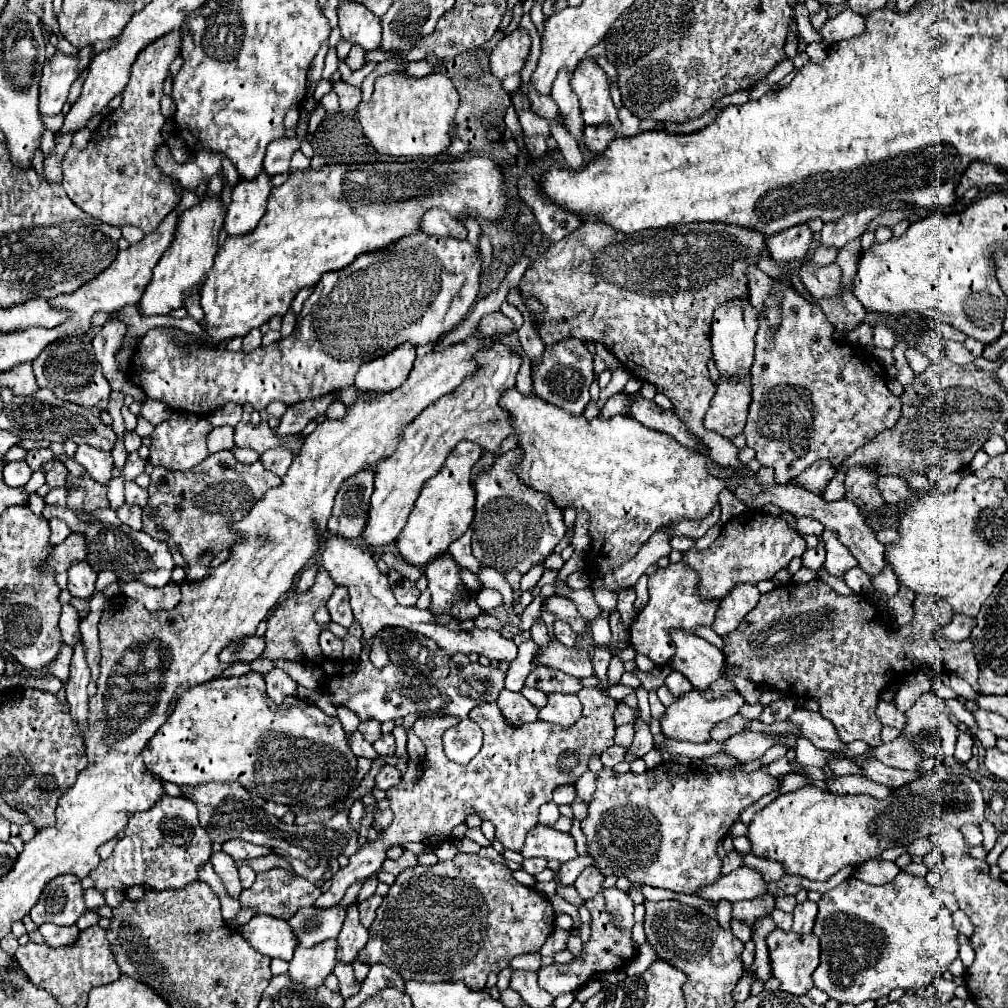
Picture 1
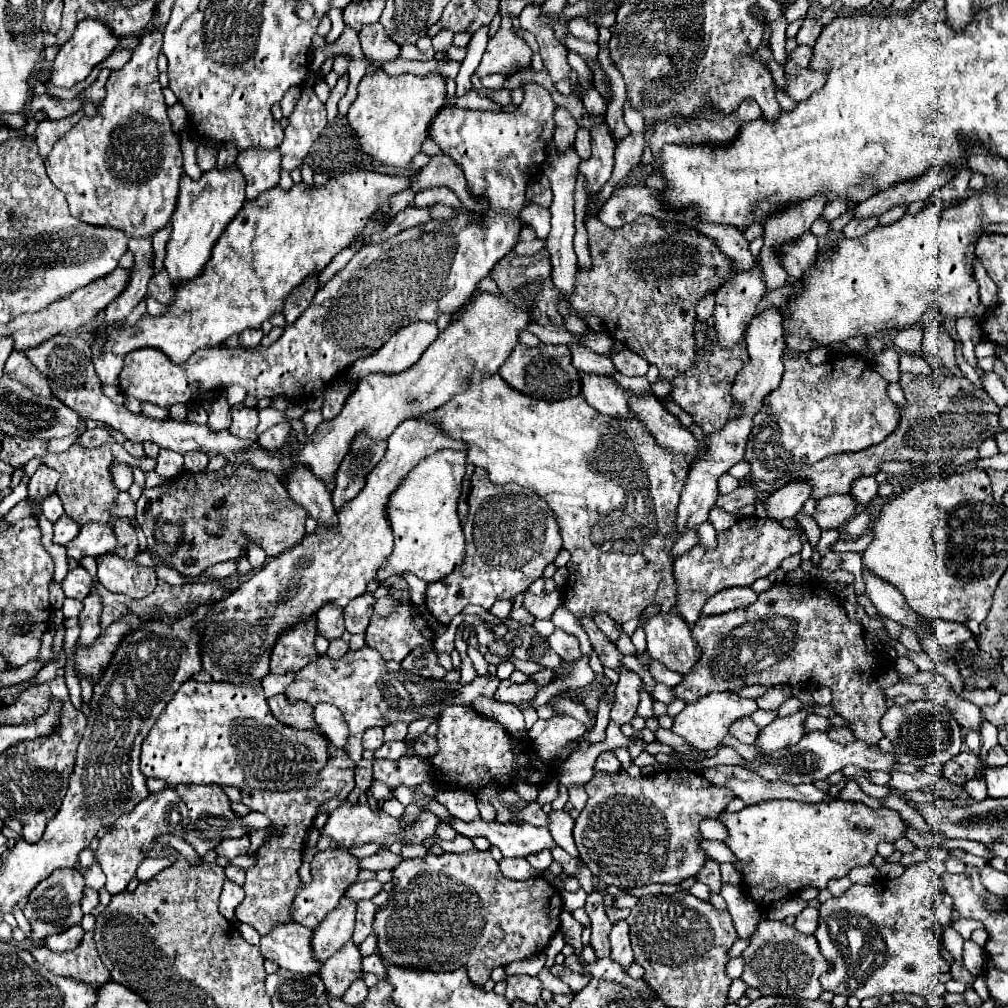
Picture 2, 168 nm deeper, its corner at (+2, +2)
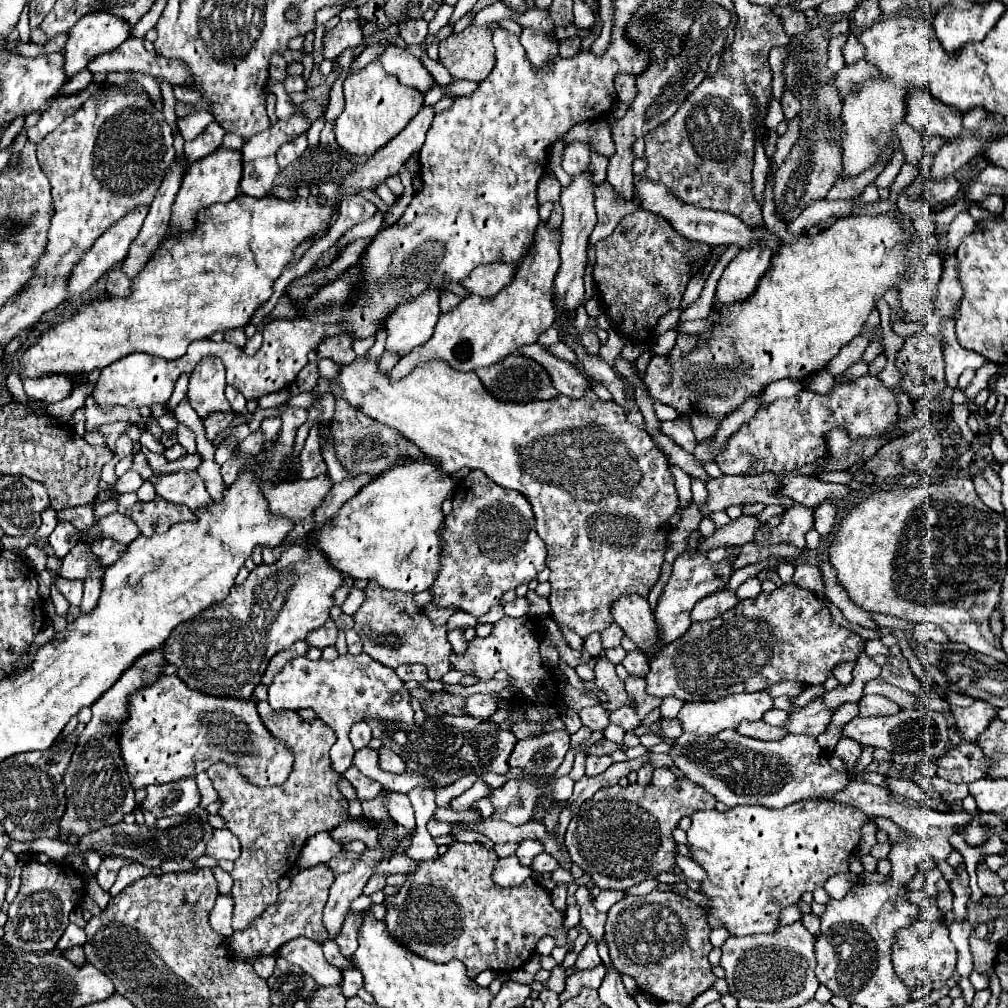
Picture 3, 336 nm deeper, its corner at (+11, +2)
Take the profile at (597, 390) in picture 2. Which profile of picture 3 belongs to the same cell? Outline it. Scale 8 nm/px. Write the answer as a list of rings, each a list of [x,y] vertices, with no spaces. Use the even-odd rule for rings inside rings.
[[[538,343],[522,347],[518,353],[538,361],[552,375],[554,387],[566,397],[580,399],[580,395],[584,395],[584,391],[588,391],[592,387],[590,379],[574,363],[568,363],[568,361],[554,357],[550,351],[546,351]]]

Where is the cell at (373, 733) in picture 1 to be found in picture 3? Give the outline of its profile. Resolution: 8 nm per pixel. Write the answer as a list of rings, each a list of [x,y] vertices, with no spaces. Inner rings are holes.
[[[356,723],[356,725],[352,727],[352,731],[350,731],[350,741],[352,741],[354,749],[364,749],[364,747],[368,747],[370,739],[372,739],[372,731],[370,731],[368,723]]]

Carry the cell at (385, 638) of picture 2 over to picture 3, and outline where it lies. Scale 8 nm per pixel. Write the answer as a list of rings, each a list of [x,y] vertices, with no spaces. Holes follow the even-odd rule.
[[[370,581],[364,591],[366,601],[354,613],[354,631],[364,643],[364,653],[390,669],[396,669],[402,663],[422,663],[426,665],[430,679],[442,679],[450,671],[452,655],[446,627],[434,627],[424,611],[414,605],[414,595],[380,587],[374,581]]]

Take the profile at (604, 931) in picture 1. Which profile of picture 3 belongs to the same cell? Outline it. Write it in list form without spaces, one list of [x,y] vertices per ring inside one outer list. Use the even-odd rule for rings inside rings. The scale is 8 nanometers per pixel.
[[[588,939],[586,947],[584,947],[584,949],[582,949],[582,953],[578,955],[576,967],[582,971],[582,969],[594,967],[594,965],[598,965],[598,963],[602,963],[602,959],[600,959],[600,955],[598,955],[598,947],[596,947],[594,939]]]

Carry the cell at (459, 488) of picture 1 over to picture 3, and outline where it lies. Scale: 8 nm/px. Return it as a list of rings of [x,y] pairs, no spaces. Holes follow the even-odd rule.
[[[416,459],[404,465],[396,465],[386,473],[378,475],[372,483],[360,489],[360,495],[354,495],[340,513],[314,535],[318,547],[330,559],[330,563],[352,579],[368,579],[376,581],[388,589],[400,591],[426,591],[436,581],[442,567],[442,531],[444,531],[444,513],[440,509],[442,501],[454,489],[454,481],[448,473],[440,471],[436,459]]]

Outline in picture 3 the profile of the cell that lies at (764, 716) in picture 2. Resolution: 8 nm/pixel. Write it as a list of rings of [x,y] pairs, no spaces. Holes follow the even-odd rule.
[[[772,709],[772,711],[764,713],[764,721],[768,725],[778,725],[778,727],[782,727],[786,723],[786,717],[788,717],[788,713],[786,711],[778,711],[778,709]]]

